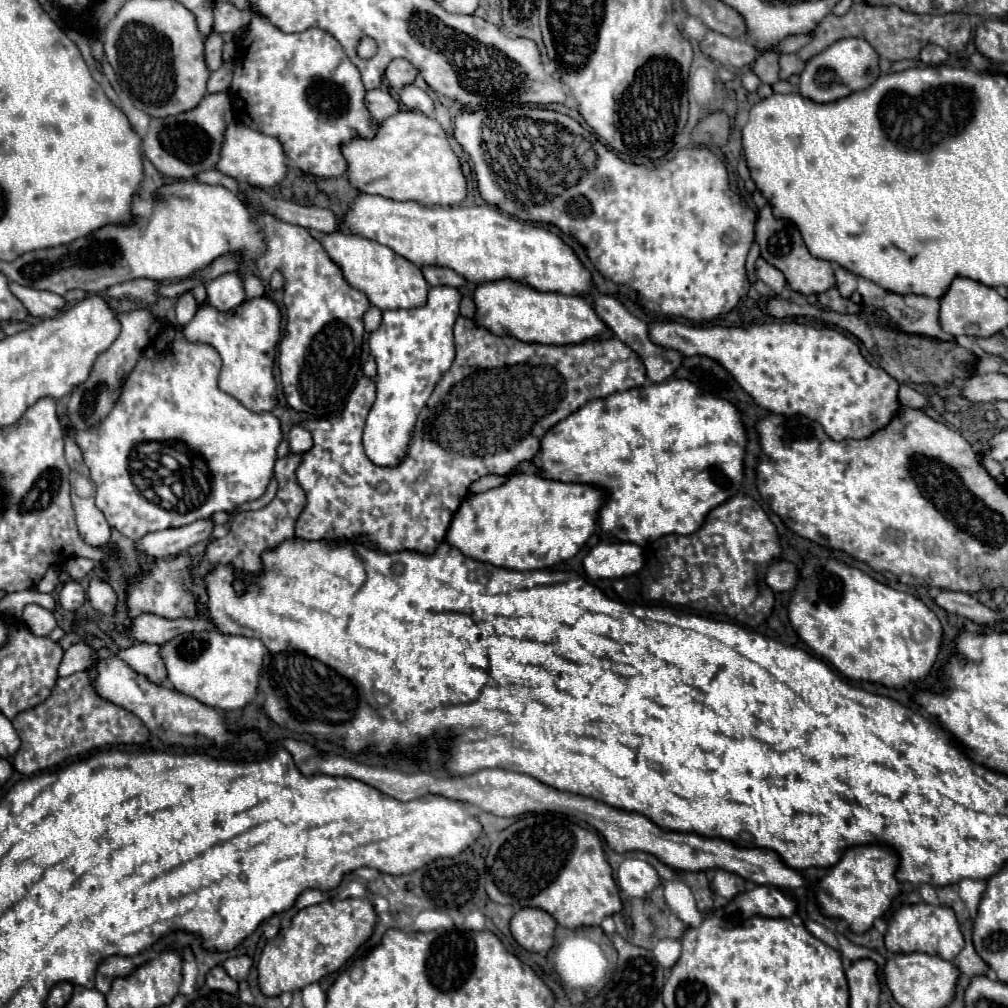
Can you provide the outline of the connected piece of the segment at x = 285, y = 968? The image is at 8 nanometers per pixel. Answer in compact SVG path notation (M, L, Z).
M364 898L346 900L326 900L316 906L302 908L290 926L282 928L276 938L268 940L260 962L258 962L258 982L266 996L280 996L282 992L302 990L308 984L320 982L326 974L340 970L350 956L372 936L376 924L374 906Z

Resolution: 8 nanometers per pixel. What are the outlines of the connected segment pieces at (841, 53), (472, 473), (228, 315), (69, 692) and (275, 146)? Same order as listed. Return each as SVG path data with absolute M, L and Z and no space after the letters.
M842 38L806 62L806 68L800 74L800 94L814 102L834 102L836 98L852 94L852 90L864 90L864 86L870 86L878 74L876 50L862 38Z
M458 318L454 326L456 358L452 368L442 376L428 404L418 416L416 430L406 460L396 468L380 468L368 460L362 448L362 430L366 416L376 398L376 385L370 378L360 378L352 390L342 414L328 420L302 422L314 438L310 452L304 452L296 472L298 484L304 488L308 504L296 522L296 538L346 542L354 540L372 550L394 554L400 550L416 550L432 554L444 540L452 516L464 500L468 486L486 476L506 476L520 464L530 462L540 452L544 434L560 420L568 418L580 406L594 398L606 398L614 392L642 386L646 382L640 356L620 342L606 338L572 346L526 344L512 336L494 336L474 320Z
M266 296L252 298L252 300L242 302L238 308L230 312L218 312L212 306L202 304L196 316L192 318L192 322L184 326L182 332L188 342L202 342L216 348L216 352L222 358L222 368L220 368L220 378L218 378L218 388L222 392L238 398L246 408L254 412L266 412L276 406L276 380L272 374L272 366L274 366L274 352L276 352L276 344L280 336L280 310L274 300Z
M76 672L68 678L58 678L50 698L32 710L16 714L12 720L22 746L14 754L12 764L20 774L34 774L46 768L54 768L68 758L90 754L110 744L146 744L148 728L132 712L110 704L100 698L90 686L94 672Z
M232 122L226 130L226 138L224 138L224 146L220 152L220 162L216 164L216 168L232 178L236 178L240 184L248 184L254 188L272 188L276 184L280 184L286 174L288 174L288 166L286 166L286 154L282 144L266 134L260 134L244 124L236 124Z

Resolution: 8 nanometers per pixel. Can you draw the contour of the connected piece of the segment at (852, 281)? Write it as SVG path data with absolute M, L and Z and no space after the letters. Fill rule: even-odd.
M834 264L834 276L836 276L836 288L844 298L850 298L850 294L856 290L856 276L842 266Z

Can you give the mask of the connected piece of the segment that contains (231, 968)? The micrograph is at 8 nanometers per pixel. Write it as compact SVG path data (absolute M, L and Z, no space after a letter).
M232 956L232 958L228 958L228 960L224 962L226 972L228 972L230 978L234 978L236 982L246 980L250 966L252 966L252 958L250 958L250 956Z

